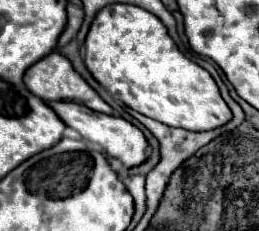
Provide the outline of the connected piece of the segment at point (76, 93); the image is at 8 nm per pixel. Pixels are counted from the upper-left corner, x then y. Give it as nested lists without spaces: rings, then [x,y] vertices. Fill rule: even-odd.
[[[50,52],[48,56],[40,58],[36,64],[32,64],[26,74],[24,74],[24,84],[26,88],[36,94],[38,98],[42,98],[44,102],[48,100],[68,100],[68,102],[76,102],[76,104],[84,104],[86,108],[94,110],[94,112],[102,112],[102,114],[114,114],[114,110],[84,82],[84,78],[72,68],[70,60],[62,54]]]

